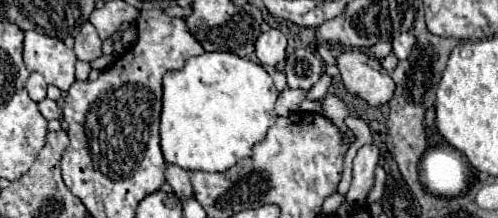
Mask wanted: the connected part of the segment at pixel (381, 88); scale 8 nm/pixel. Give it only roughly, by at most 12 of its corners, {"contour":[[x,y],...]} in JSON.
{"contour":[[358,49],[338,57],[342,85],[368,105],[384,105],[394,81]]}

